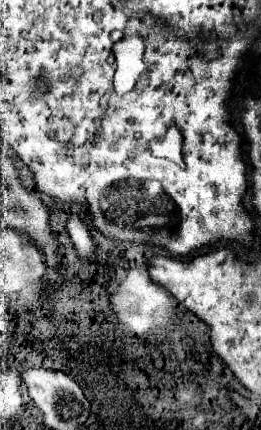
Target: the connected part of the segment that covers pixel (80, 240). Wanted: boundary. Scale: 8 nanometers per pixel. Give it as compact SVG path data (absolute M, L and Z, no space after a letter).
M70 214L68 222L66 222L66 232L70 234L70 240L74 242L74 248L78 250L78 256L82 260L96 260L98 254L98 244L94 242L88 224L82 220L80 214Z

